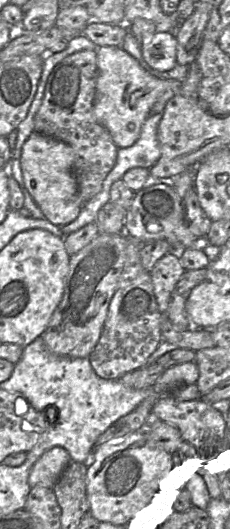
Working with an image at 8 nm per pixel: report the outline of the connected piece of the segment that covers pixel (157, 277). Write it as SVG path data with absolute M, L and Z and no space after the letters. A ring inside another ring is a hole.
M177 252L163 256L152 269L154 293L161 313L167 313L173 291L185 271Z

